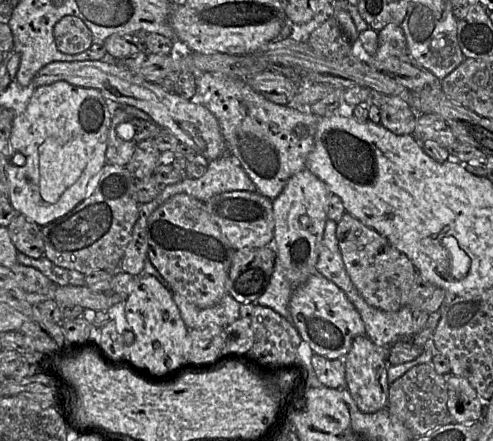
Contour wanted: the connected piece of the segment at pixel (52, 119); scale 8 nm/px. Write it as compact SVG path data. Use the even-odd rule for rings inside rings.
M57 81L36 88L25 110L15 115L10 135L10 153L6 157L9 202L29 220L44 227L62 218L89 194L106 162L111 112L106 99L93 88Z

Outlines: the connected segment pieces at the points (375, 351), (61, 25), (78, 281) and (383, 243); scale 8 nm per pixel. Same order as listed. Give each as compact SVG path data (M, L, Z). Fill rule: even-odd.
M367 335L357 336L344 357L346 388L360 411L374 413L387 408L389 382L387 379L387 348L377 347Z
M77 16L62 17L54 26L53 37L57 49L75 55L87 50L94 42L92 32Z
M18 252L17 263L37 269L57 286L85 286L86 275L76 270L59 267L45 256L34 259Z
M346 212L336 224L336 236L346 271L364 300L384 311L397 311L407 306L417 277L417 271L408 257L394 248L385 237Z

